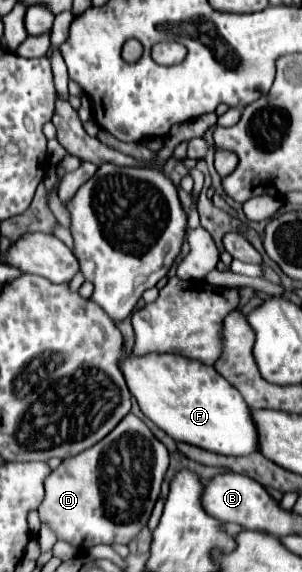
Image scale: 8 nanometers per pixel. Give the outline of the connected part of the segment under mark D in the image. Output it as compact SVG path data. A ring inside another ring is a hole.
M129 413L95 447L89 447L89 451L81 451L81 455L67 457L57 469L49 473L49 477L45 479L45 499L39 505L39 515L57 533L59 539L77 545L81 551L99 543L127 545L143 529L143 525L147 525L151 509L159 497L167 467L167 447L149 431L149 427L139 417Z

